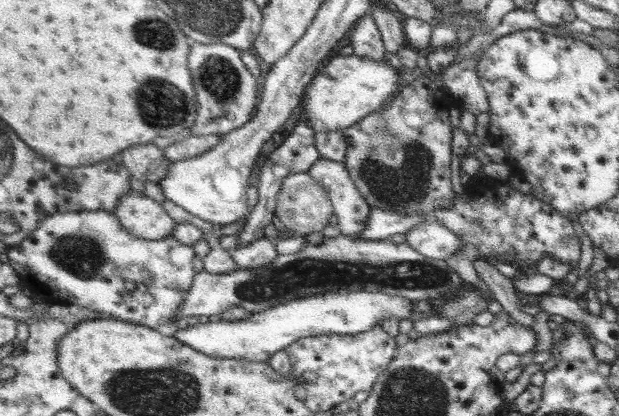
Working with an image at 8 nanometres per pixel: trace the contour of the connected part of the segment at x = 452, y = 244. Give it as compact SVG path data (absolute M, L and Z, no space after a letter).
M418 223L418 227L412 227L412 231L408 231L406 243L420 255L440 261L452 259L466 247L466 243L462 243L456 233L438 223Z

